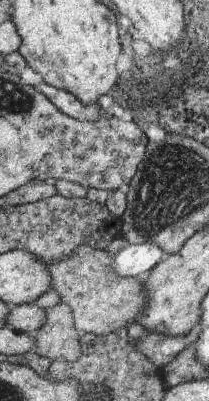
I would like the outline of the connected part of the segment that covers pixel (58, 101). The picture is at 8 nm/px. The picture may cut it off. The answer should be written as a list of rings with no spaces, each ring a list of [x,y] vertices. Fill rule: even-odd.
[[[44,83],[35,86],[39,93],[45,95],[61,113],[79,121],[98,120],[103,117],[99,103],[83,105],[77,97],[65,90],[51,87]]]

